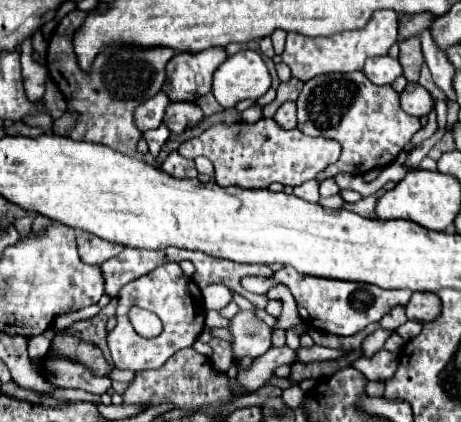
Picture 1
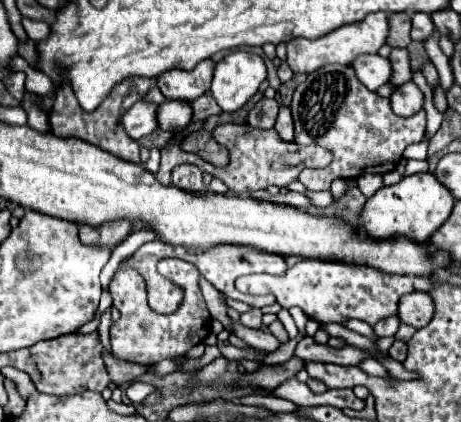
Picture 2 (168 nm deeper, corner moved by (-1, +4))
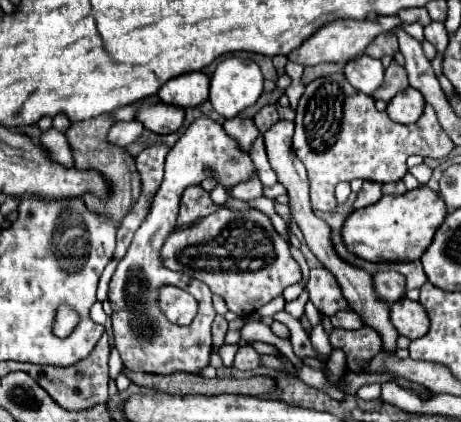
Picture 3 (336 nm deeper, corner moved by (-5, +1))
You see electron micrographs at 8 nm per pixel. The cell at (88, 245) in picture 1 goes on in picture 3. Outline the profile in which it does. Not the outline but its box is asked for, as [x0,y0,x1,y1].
[65,115,141,221]

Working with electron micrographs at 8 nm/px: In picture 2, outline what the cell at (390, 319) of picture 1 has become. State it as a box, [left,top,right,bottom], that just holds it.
[373,316,401,336]

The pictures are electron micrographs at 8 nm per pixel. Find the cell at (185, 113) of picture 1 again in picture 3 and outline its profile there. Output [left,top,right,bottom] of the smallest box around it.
[135,103,185,135]

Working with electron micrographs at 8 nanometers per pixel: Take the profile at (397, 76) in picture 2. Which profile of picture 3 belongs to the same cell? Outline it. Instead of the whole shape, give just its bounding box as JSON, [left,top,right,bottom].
[371,63,409,103]

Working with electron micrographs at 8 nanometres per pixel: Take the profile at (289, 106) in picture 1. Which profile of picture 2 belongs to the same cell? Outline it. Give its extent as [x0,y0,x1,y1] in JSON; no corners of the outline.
[275,106,293,140]

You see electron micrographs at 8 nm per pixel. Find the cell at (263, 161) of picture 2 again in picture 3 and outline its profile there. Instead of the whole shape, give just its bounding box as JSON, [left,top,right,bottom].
[109,117,255,375]

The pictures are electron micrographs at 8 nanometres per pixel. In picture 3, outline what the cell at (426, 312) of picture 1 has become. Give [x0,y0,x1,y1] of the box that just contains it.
[391,297,429,339]

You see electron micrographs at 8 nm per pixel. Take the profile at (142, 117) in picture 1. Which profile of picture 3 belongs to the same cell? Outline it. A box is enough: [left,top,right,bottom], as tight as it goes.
[107,121,143,147]

